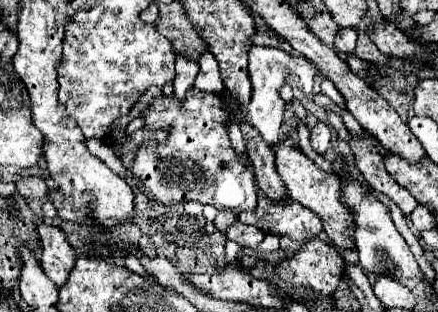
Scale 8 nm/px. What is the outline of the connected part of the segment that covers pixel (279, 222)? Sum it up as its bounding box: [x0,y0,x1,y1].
[238,193,322,241]

